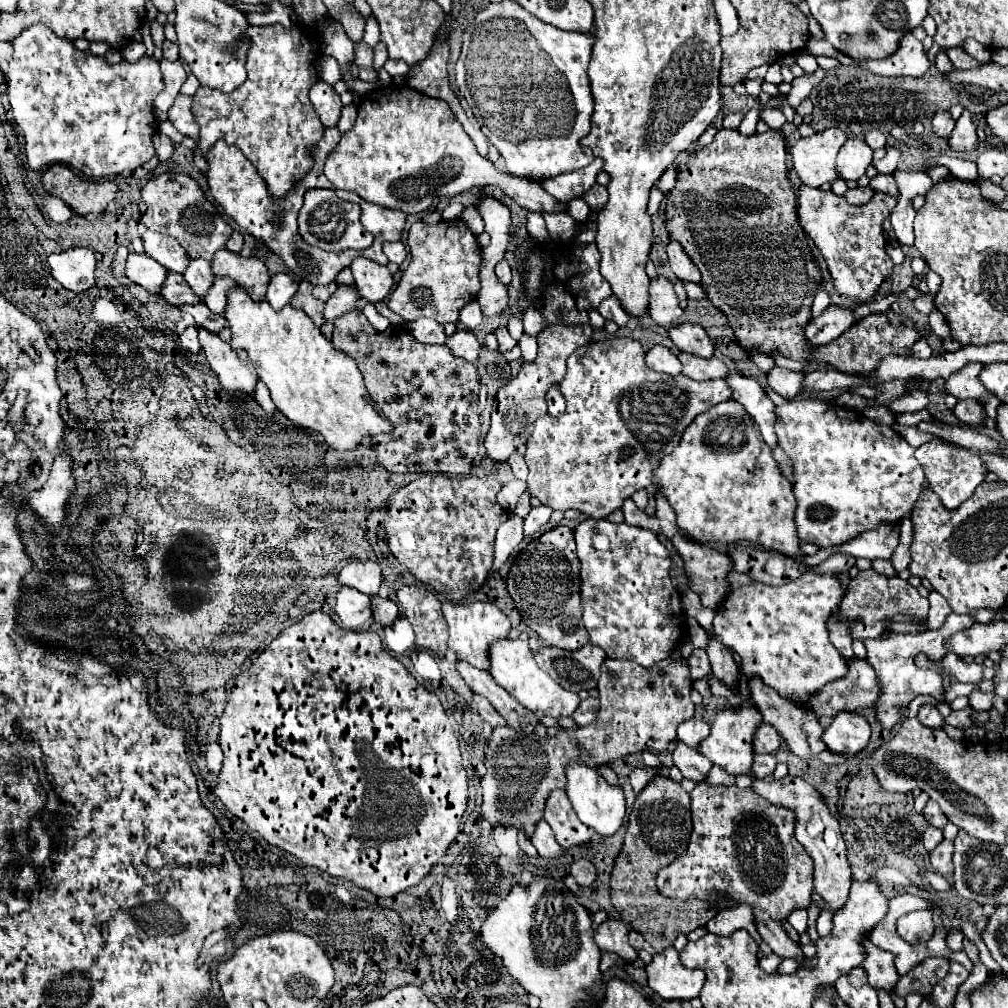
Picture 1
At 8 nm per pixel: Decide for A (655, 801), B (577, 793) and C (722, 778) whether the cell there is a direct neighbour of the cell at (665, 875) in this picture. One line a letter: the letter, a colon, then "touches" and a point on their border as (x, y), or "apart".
A: touches (675, 859)
B: apart
C: touches (719, 785)

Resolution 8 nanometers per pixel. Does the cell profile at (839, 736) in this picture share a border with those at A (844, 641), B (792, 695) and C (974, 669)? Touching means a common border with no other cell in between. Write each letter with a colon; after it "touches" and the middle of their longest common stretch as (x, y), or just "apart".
A: apart
B: apart
C: apart

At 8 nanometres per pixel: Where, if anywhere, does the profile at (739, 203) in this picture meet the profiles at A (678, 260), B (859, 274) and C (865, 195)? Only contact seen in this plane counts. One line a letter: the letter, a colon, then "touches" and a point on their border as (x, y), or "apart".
A: touches (688, 257)
B: touches (798, 217)
C: apart

